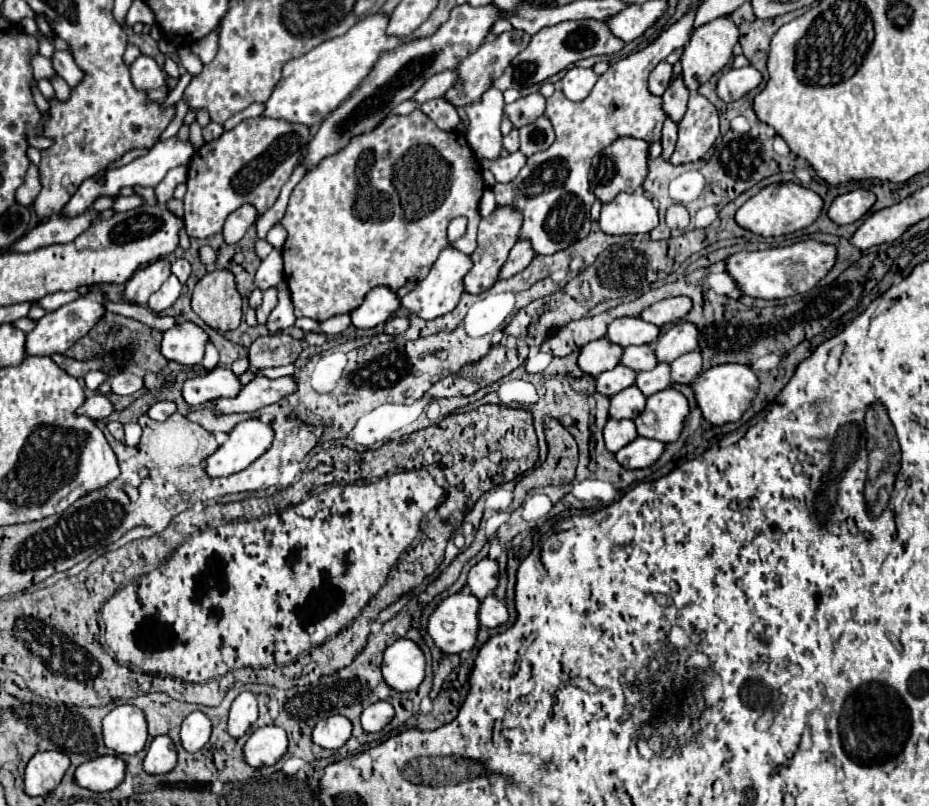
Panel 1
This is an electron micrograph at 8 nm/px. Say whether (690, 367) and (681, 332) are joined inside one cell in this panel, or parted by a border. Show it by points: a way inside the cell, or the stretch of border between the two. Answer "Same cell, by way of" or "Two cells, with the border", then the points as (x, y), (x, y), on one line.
Two cells, with the border (670, 364), (671, 362), (673, 362), (673, 360), (679, 358), (679, 356), (687, 354), (687, 352), (694, 352), (695, 350), (700, 351)

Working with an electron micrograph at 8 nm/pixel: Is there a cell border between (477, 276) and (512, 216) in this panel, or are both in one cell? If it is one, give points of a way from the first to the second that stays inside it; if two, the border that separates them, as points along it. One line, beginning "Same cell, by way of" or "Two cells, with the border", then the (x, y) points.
Same cell, by way of (486, 251), (498, 222)

